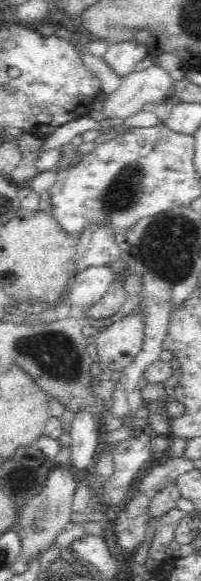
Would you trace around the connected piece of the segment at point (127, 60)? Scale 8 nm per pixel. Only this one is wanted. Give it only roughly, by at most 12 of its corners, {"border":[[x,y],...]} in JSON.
{"border":[[112,44],[103,60],[120,78],[148,57],[142,44]]}

